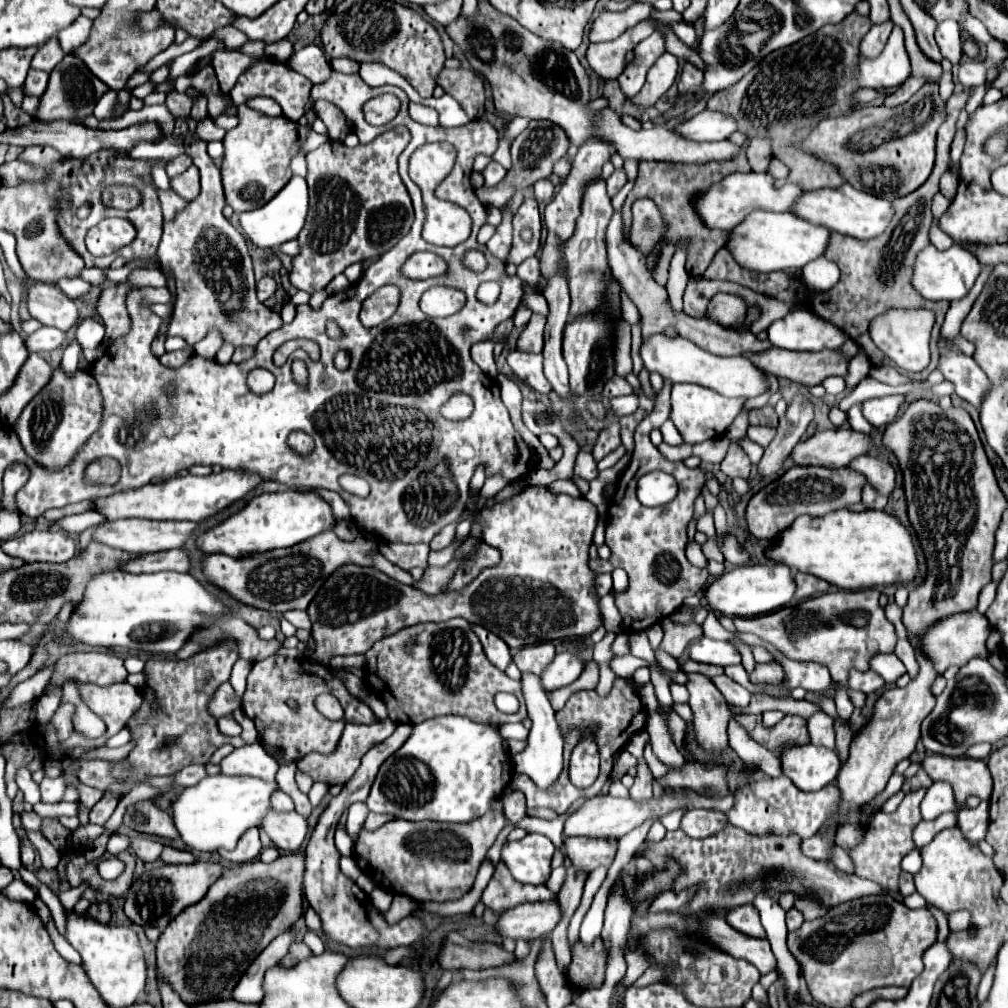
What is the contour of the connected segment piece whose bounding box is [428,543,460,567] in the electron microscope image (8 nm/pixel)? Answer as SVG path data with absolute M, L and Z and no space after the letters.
M450 543L450 545L448 545L446 549L442 549L442 551L432 551L428 563L434 565L434 567L444 567L444 565L448 565L448 563L452 561L454 551L456 551L458 547L460 547L460 543Z

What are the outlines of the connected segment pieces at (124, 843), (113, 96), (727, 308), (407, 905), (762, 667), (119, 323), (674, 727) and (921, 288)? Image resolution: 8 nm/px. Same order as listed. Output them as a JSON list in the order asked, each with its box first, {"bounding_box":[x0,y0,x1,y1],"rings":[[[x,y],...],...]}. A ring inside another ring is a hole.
[{"bounding_box":[108,833,130,855],"rings":[[[114,833],[108,841],[108,853],[112,853],[112,855],[118,855],[118,853],[126,851],[128,847],[130,847],[130,843],[128,843],[126,835],[120,835],[120,833]]]},{"bounding_box":[94,91,118,119],"rings":[[[108,91],[100,101],[98,101],[98,105],[96,105],[96,109],[94,109],[94,117],[96,119],[112,119],[114,117],[114,113],[116,113],[116,109],[118,109],[118,93],[116,91]]]},{"bounding_box":[706,293,746,329],"rings":[[[716,293],[706,307],[706,317],[722,327],[742,329],[746,317],[746,301],[740,295]]]},{"bounding_box":[386,895,418,925],"rings":[[[394,895],[394,901],[392,901],[390,909],[386,911],[386,921],[390,921],[390,925],[394,925],[394,921],[400,921],[402,917],[408,917],[416,909],[418,909],[418,905],[410,897]]]},{"bounding_box":[750,663,786,685],"rings":[[[756,663],[754,671],[750,673],[752,683],[762,683],[762,685],[782,685],[786,675],[782,673],[782,667],[778,663]]]},{"bounding_box":[96,283,130,345],"rings":[[[118,283],[118,285],[110,285],[110,287],[102,289],[102,293],[98,297],[96,311],[100,313],[100,317],[106,325],[106,339],[104,339],[106,345],[110,341],[118,339],[120,335],[124,335],[130,327],[130,317],[126,313],[128,291],[130,291],[130,287],[126,287],[124,283]]]},{"bounding_box":[668,709,694,761],"rings":[[[674,709],[668,711],[668,731],[670,731],[670,737],[672,741],[676,741],[676,747],[678,751],[686,757],[686,761],[694,761],[694,757],[686,751],[684,747],[684,737],[686,737],[686,723],[678,717],[678,713],[674,713]]]},{"bounding_box":[910,245,980,301],"rings":[[[928,245],[918,253],[910,281],[914,289],[930,301],[940,301],[940,299],[954,301],[964,297],[972,289],[978,273],[980,273],[980,263],[970,251],[962,247],[950,247],[946,251],[938,251],[934,245]]]}]

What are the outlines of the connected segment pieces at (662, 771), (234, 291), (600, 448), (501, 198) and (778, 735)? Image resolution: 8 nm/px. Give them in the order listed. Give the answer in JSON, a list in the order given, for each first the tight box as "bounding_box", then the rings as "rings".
[{"bounding_box":[646,753,668,779],"rings":[[[650,753],[650,759],[646,759],[646,761],[648,761],[648,767],[650,767],[650,771],[652,771],[652,775],[654,775],[656,779],[666,777],[668,769],[664,767],[664,763],[660,763],[660,761],[656,759],[656,755],[654,755],[654,753]]]},{"bounding_box":[158,135,282,347],"rings":[[[188,135],[184,147],[200,169],[200,195],[178,211],[172,221],[164,221],[158,261],[166,279],[172,273],[178,293],[174,317],[166,333],[182,337],[188,345],[196,345],[210,329],[218,329],[224,343],[234,347],[256,347],[262,337],[282,327],[282,319],[256,297],[252,259],[244,237],[222,215],[226,201],[220,169],[206,153],[206,143],[196,135]]]},{"bounding_box":[592,423,620,461],"rings":[[[614,423],[614,425],[610,425],[610,427],[606,427],[606,429],[602,429],[598,433],[598,439],[596,439],[596,445],[592,449],[592,455],[594,455],[596,461],[600,461],[610,451],[614,451],[618,445],[620,445],[620,425]]]},{"bounding_box":[476,121,570,207],"rings":[[[530,121],[528,129],[522,131],[514,143],[512,143],[512,171],[510,175],[498,183],[496,187],[482,187],[482,189],[476,189],[476,197],[486,205],[486,207],[502,207],[518,189],[524,189],[524,187],[530,187],[534,185],[538,179],[544,179],[544,177],[550,177],[552,175],[552,167],[554,163],[566,155],[570,147],[570,139],[566,137],[566,133],[562,133],[562,127],[560,125],[554,125],[552,121]]]},{"bounding_box":[736,715,810,751],"rings":[[[736,715],[736,721],[746,727],[750,737],[770,751],[778,749],[778,745],[786,745],[786,741],[794,741],[794,745],[810,743],[810,735],[806,729],[806,721],[798,715],[786,715],[776,727],[766,729],[762,725],[760,715]]]}]

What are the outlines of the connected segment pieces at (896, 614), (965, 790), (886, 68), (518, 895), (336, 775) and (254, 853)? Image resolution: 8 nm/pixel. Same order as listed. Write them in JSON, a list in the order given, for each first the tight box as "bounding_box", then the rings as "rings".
[{"bounding_box":[886,603,908,639],"rings":[[[888,603],[888,605],[886,605],[886,619],[894,625],[898,639],[906,639],[906,637],[908,637],[908,635],[906,635],[906,627],[904,627],[904,623],[902,623],[902,609],[900,609],[896,603]]]},{"bounding_box":[922,755,992,809],"rings":[[[928,755],[922,761],[922,769],[932,781],[946,781],[954,789],[956,801],[966,809],[966,797],[978,795],[988,799],[992,795],[992,777],[986,771],[986,763],[970,757],[942,757]]]},{"bounding_box":[860,27,910,89],"rings":[[[894,27],[884,51],[876,59],[866,59],[860,55],[860,87],[892,89],[902,85],[910,74],[910,60],[904,49],[904,33],[900,27]]]},{"bounding_box":[482,861,557,913],"rings":[[[498,861],[496,871],[490,879],[490,883],[486,885],[484,893],[482,893],[482,901],[486,907],[490,907],[494,913],[504,913],[510,907],[516,907],[522,903],[550,901],[557,899],[557,894],[544,887],[544,885],[522,885],[518,883],[510,871],[506,869],[506,865],[502,865],[502,861]]]},{"bounding_box":[296,719,396,785],"rings":[[[386,719],[386,721],[378,721],[374,725],[356,725],[356,723],[346,723],[344,727],[344,733],[342,733],[342,739],[338,743],[338,749],[336,753],[332,755],[320,755],[320,753],[310,753],[306,757],[302,757],[298,763],[296,763],[296,769],[310,775],[314,781],[324,781],[324,783],[330,783],[330,785],[344,785],[352,775],[354,771],[358,769],[360,765],[360,759],[362,755],[372,749],[376,743],[382,743],[386,737],[390,737],[396,729],[396,723]]]},{"bounding_box":[218,827,262,863],"rings":[[[254,827],[254,829],[248,829],[248,831],[240,837],[236,849],[232,849],[232,851],[220,849],[218,853],[220,853],[220,857],[224,857],[224,859],[228,859],[228,861],[246,863],[246,861],[254,861],[254,859],[260,855],[260,851],[262,851],[260,831],[258,831],[258,827]]]}]

